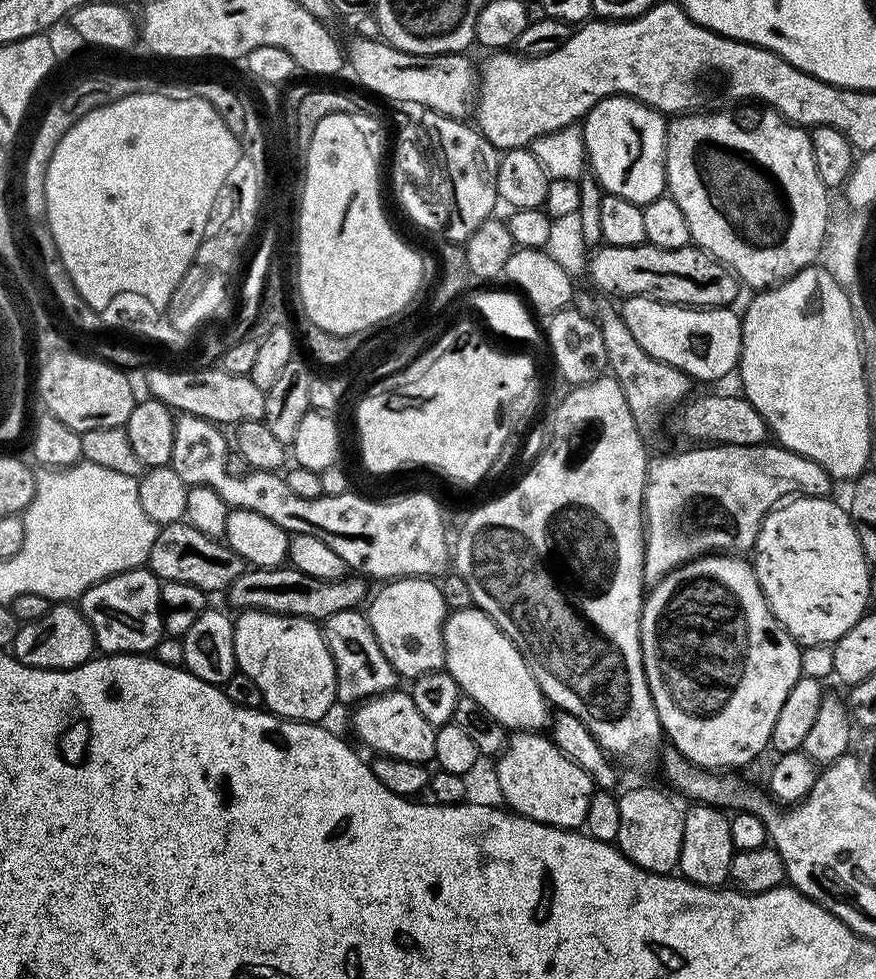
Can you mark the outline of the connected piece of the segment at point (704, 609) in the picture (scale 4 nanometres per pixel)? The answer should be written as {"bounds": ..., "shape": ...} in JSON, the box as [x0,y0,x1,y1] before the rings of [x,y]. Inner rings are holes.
{"bounds":[640,554,801,770],"shape":[[[709,554],[690,560],[672,572],[666,573],[661,580],[651,585],[650,591],[644,597],[644,608],[640,612],[640,649],[646,682],[650,686],[650,694],[654,706],[658,710],[660,726],[665,737],[670,739],[671,747],[677,748],[692,764],[700,768],[713,770],[740,770],[743,764],[748,764],[763,748],[769,747],[774,722],[778,713],[786,703],[794,682],[801,676],[800,655],[801,645],[774,618],[766,598],[762,594],[762,586],[758,586],[756,570],[747,559],[739,560],[736,554]]]}

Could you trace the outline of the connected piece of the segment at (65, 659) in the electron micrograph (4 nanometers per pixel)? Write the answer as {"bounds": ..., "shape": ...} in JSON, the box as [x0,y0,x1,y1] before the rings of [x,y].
{"bounds":[11,602,97,670],"shape":[[[56,602],[38,622],[21,627],[18,638],[12,643],[11,651],[17,660],[31,668],[55,668],[67,670],[93,659],[97,651],[96,639],[88,619],[80,613],[79,607],[68,602]]]}

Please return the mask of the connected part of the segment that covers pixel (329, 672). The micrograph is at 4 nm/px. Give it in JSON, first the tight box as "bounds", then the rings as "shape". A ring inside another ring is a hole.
{"bounds":[232,608,337,721],"shape":[[[249,608],[235,617],[232,629],[236,667],[254,681],[258,690],[262,690],[264,708],[274,716],[283,716],[285,720],[323,721],[323,716],[331,710],[332,704],[337,703],[337,698],[336,671],[330,658],[330,650],[324,641],[321,625],[315,620],[307,620],[301,616],[283,616]]]}

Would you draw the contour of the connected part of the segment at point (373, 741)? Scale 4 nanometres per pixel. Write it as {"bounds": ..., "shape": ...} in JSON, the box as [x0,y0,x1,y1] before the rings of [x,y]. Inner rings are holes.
{"bounds":[352,691,436,764],"shape":[[[400,691],[383,692],[380,696],[371,696],[369,700],[355,705],[353,712],[356,713],[352,716],[352,728],[356,731],[357,738],[366,747],[373,748],[373,753],[389,756],[390,758],[398,758],[406,762],[414,762],[415,764],[424,764],[431,761],[434,757],[436,728],[430,722],[426,722],[426,718],[422,718],[422,714],[418,714],[411,695],[407,691]]]}

